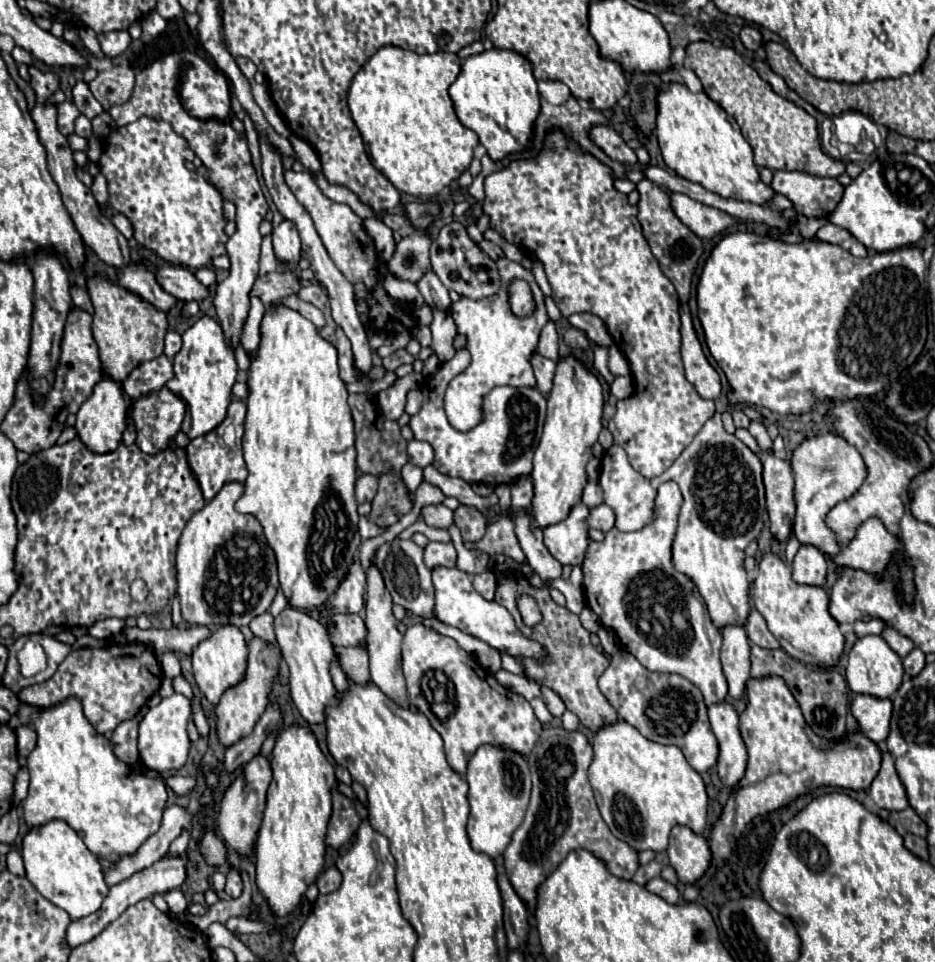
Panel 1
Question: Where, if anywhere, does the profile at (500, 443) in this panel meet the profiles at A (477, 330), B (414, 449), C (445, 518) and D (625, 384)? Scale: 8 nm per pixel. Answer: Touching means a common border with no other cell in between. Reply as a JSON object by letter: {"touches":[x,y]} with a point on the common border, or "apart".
{"A":{"touches":[482,401]},"B":{"touches":[429,445]},"C":"apart","D":"apart"}

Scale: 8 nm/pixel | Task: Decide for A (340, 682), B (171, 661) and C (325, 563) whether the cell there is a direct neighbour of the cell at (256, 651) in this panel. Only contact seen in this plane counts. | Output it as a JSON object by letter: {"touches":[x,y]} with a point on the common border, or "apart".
{"A":"apart","B":"apart","C":"apart"}

